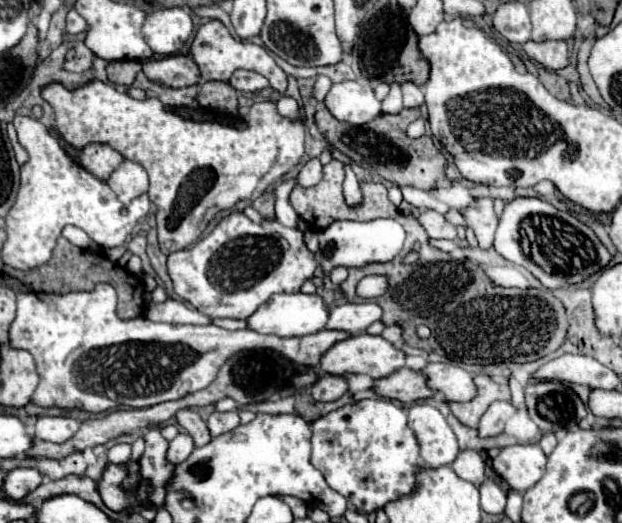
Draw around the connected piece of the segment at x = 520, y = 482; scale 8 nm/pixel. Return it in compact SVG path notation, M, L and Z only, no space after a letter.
M516 444L506 446L492 460L494 470L508 480L510 488L516 492L526 492L544 474L546 454L538 444Z

